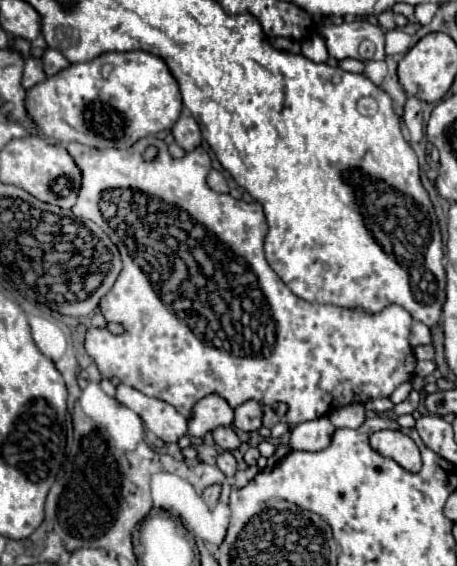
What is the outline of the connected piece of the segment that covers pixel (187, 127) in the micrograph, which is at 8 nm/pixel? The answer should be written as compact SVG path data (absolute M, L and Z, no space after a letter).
M182 112L178 122L174 124L172 128L172 134L174 134L174 140L178 146L182 146L184 150L192 152L200 140L202 140L202 134L200 134L200 128L198 128L198 122L192 118L192 114L188 112Z

